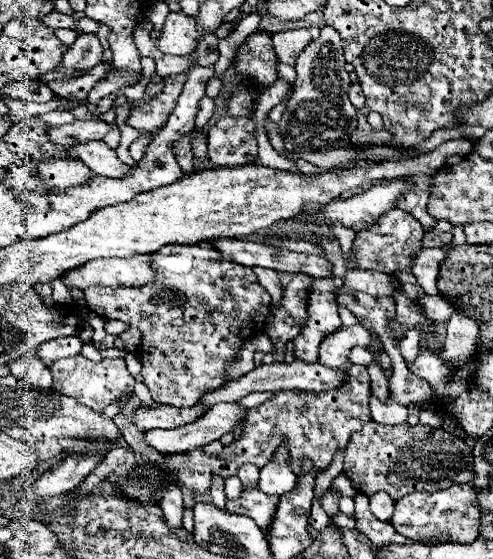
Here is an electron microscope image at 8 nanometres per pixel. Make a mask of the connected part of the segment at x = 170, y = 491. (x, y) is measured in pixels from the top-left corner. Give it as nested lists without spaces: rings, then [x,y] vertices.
[[[175,484],[171,488],[167,488],[167,492],[163,492],[163,500],[159,504],[163,508],[167,526],[169,528],[179,528],[181,526],[181,516],[183,516],[181,488],[175,488]]]

